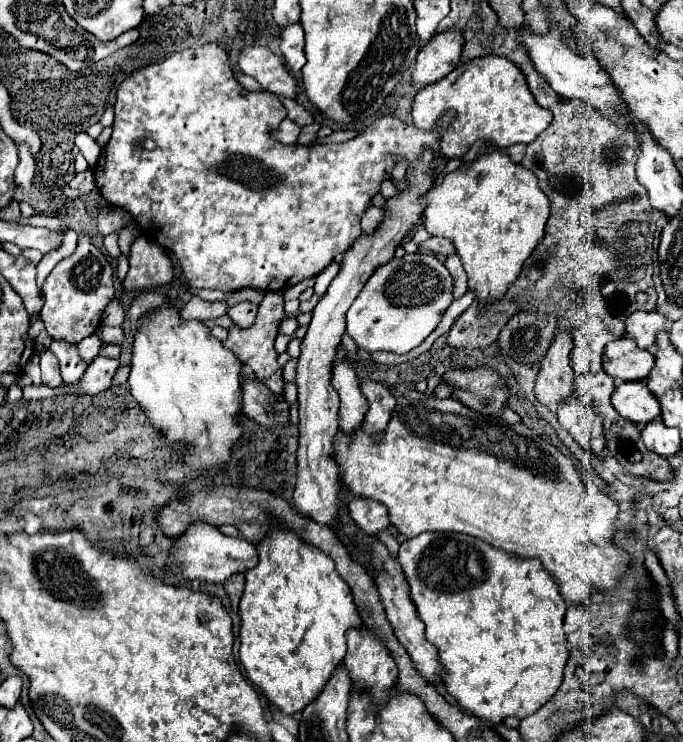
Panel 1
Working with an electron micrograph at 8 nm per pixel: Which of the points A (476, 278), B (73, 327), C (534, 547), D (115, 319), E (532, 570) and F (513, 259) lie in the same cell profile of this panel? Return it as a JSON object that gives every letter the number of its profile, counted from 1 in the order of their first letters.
{"A":1,"B":2,"C":3,"D":4,"E":5,"F":1}

